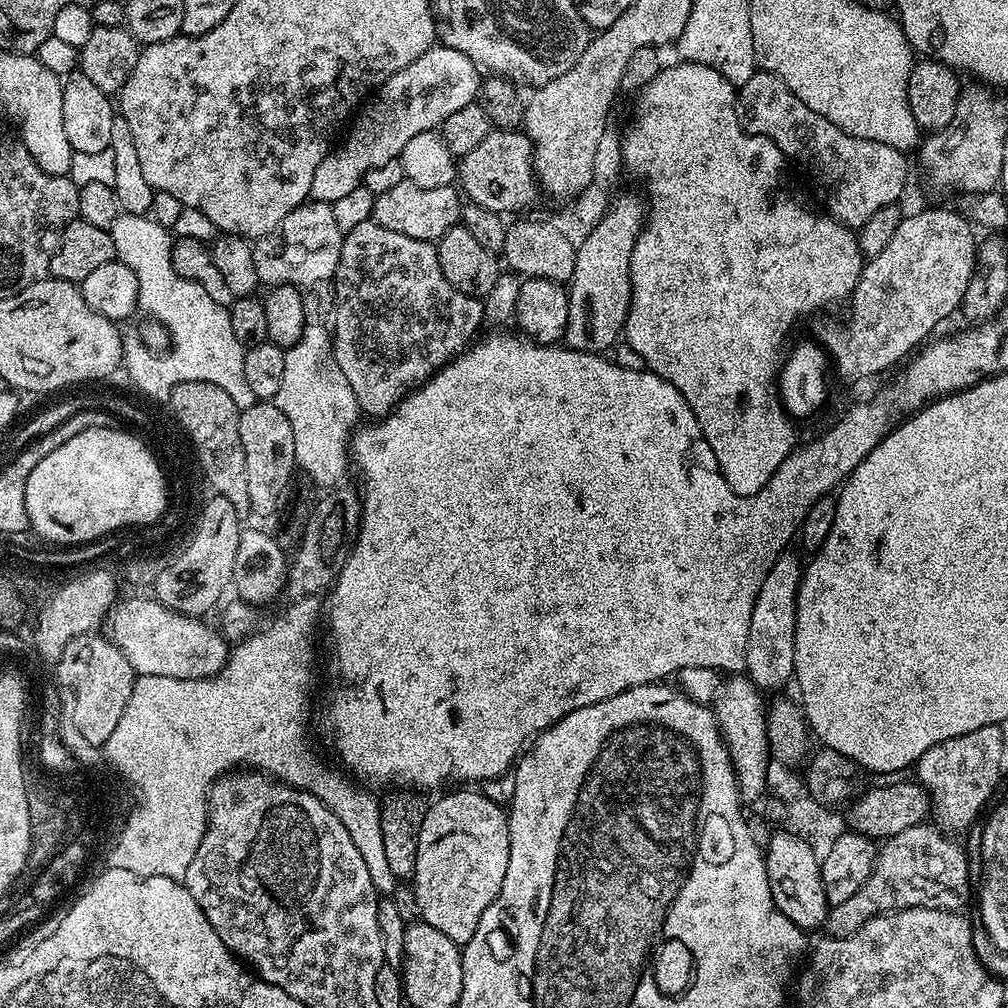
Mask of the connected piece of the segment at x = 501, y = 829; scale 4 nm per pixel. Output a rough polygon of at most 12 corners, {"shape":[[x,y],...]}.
{"shape":[[480,792],[428,804],[410,877],[419,919],[465,945],[510,862]]}

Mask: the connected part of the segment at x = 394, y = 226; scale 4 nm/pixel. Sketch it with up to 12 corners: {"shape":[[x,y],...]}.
{"shape":[[405,179],[376,197],[372,219],[436,242],[461,223],[455,187]]}

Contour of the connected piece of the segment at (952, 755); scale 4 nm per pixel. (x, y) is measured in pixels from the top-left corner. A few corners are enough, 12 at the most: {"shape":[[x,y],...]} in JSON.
{"shape":[[998,724],[930,746],[914,766],[935,827],[964,832],[1000,784]]}

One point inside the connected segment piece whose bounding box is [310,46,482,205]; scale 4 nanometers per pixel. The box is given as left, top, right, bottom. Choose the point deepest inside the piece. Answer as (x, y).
(418, 99)

